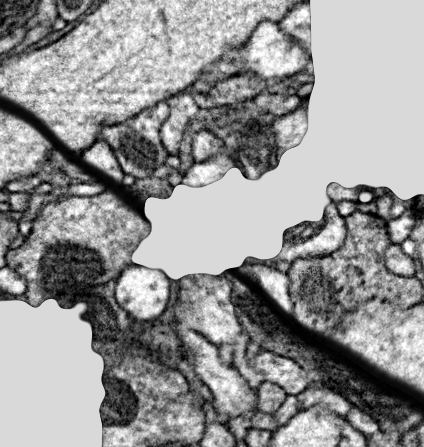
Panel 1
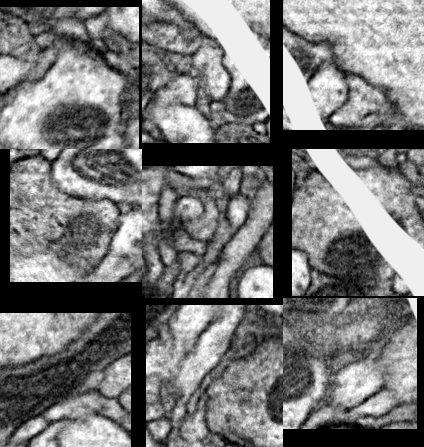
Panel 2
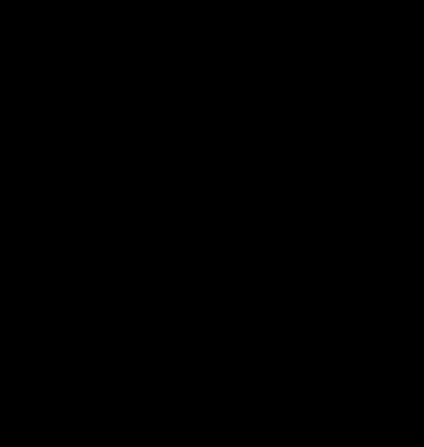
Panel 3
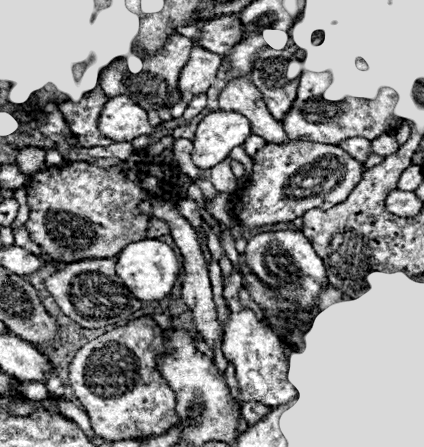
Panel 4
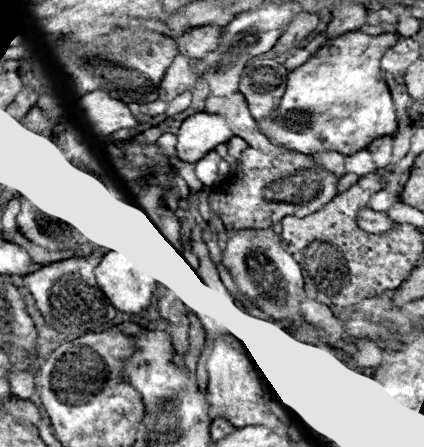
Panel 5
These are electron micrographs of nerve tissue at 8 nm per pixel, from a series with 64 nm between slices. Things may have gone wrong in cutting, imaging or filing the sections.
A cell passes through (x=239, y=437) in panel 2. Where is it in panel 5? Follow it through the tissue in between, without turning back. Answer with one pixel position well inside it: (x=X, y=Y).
(x=94, y=413)

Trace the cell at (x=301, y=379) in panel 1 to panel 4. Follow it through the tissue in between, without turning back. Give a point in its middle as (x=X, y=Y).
(x=266, y=370)

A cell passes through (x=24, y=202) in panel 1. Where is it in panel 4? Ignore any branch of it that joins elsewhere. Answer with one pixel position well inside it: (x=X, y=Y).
(x=9, y=177)

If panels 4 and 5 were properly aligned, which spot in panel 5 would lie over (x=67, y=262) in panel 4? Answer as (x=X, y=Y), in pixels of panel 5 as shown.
(x=52, y=259)

